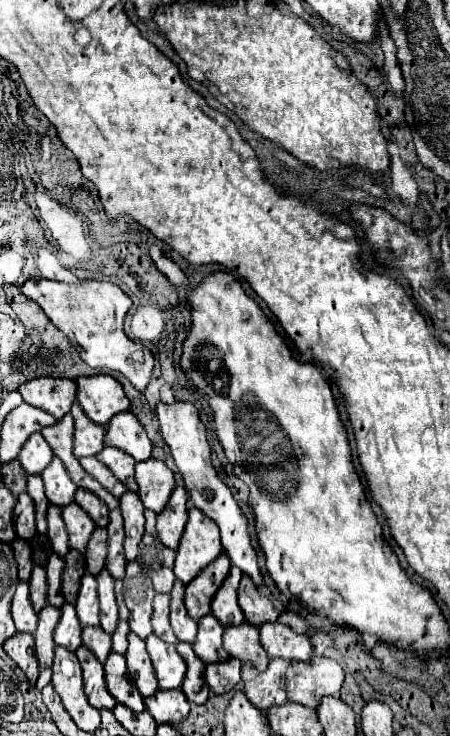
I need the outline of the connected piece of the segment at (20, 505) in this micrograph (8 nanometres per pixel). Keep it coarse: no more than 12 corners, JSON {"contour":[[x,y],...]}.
{"contour":[[26,492],[16,498],[14,530],[22,540],[36,534],[34,504]]}

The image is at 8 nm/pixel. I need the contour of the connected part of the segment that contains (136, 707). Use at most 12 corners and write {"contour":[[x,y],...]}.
{"contour":[[110,652],[104,680],[116,702],[134,712],[144,700],[126,672],[122,654]]}

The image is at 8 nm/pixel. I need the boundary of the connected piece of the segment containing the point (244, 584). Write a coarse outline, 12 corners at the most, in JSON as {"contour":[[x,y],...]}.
{"contour":[[242,576],[238,602],[254,626],[276,622],[280,610],[250,576]]}

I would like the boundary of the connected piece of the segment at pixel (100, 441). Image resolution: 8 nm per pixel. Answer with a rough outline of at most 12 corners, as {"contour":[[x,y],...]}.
{"contour":[[72,404],[74,456],[96,456],[104,448],[104,426]]}

